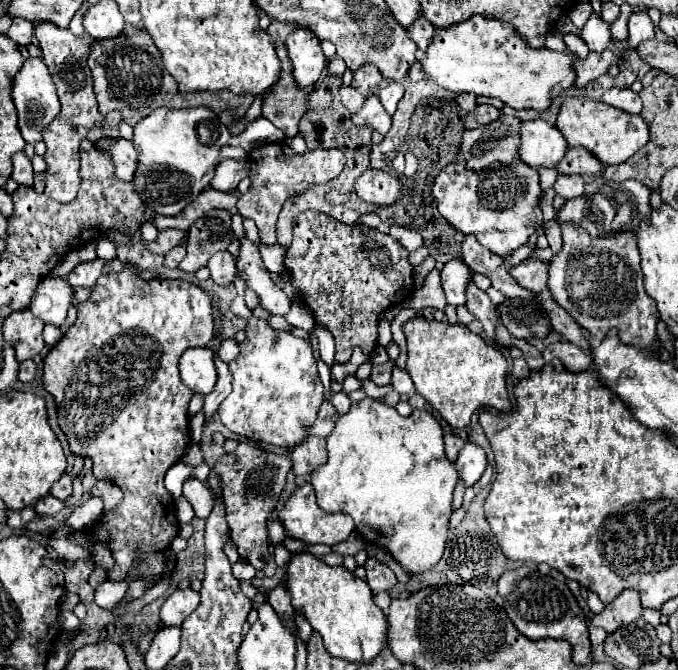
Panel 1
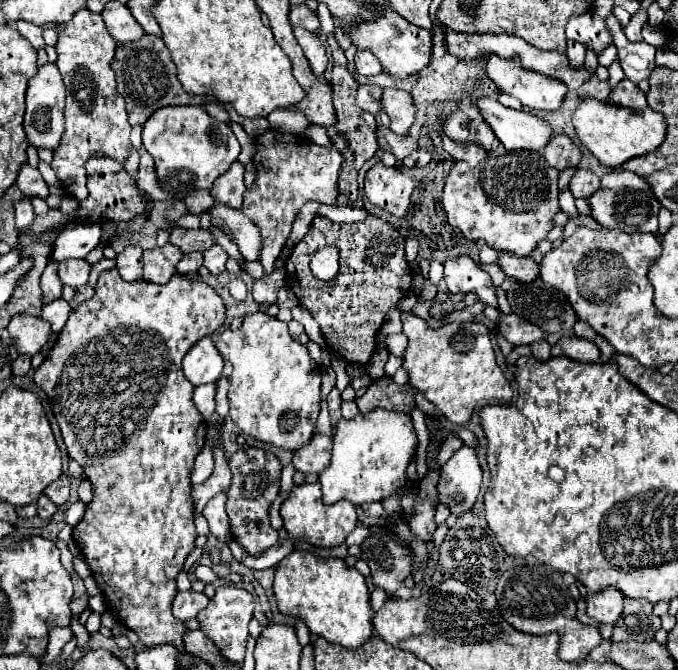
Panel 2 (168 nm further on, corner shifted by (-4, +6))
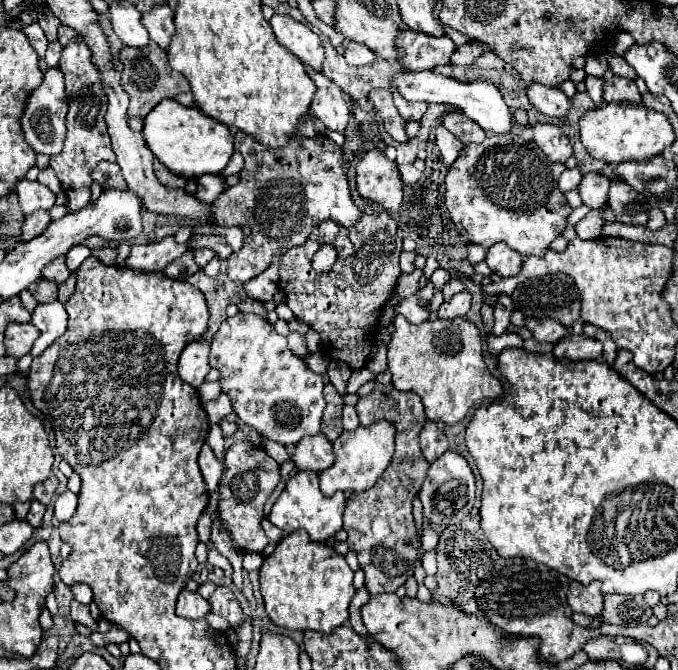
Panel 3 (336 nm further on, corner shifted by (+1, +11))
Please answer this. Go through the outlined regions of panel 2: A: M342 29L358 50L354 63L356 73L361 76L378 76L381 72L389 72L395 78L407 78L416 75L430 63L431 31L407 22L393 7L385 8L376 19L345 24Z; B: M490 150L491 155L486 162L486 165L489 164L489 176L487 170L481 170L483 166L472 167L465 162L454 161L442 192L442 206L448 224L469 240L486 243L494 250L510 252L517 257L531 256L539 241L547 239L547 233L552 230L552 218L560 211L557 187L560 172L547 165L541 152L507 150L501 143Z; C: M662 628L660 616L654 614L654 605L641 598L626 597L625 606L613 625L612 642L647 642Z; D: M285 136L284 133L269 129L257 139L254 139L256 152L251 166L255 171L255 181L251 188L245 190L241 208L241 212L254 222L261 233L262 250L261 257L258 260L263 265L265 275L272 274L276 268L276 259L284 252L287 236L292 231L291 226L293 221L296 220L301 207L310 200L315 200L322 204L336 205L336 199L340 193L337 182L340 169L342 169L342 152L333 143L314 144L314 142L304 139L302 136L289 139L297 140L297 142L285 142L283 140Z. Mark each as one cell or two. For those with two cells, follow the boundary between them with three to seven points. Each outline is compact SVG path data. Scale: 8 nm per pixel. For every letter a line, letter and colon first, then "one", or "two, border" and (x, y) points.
A: two, border (358, 51), (360, 49), (368, 49), (380, 62), (384, 71)
B: one
C: one
D: one

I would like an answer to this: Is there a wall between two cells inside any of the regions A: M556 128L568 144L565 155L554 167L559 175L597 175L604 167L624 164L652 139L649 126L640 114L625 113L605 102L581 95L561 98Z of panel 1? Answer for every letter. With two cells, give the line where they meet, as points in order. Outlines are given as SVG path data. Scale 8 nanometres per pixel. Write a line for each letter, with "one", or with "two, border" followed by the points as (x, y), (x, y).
A: two, border (568, 147), (582, 147), (604, 166)

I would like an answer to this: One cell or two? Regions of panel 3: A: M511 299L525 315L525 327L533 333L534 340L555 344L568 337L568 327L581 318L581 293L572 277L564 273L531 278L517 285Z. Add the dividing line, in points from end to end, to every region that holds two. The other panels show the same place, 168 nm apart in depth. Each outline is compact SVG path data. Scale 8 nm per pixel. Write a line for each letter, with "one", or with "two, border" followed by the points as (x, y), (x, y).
A: two, border (526, 318), (548, 317), (558, 320), (567, 327)

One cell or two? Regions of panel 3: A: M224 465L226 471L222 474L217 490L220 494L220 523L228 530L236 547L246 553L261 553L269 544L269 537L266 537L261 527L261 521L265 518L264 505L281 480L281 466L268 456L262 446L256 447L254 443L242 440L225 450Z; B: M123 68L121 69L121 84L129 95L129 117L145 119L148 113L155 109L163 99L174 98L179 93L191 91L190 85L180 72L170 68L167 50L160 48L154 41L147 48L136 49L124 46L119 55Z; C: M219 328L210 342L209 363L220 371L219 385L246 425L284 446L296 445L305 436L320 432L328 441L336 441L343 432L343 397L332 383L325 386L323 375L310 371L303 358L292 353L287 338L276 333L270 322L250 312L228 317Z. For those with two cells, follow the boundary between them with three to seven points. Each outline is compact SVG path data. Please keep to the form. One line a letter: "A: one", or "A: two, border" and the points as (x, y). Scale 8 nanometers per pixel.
A: one
B: one
C: two, border (325, 386), (322, 389), (325, 407), (321, 417), (321, 431)

